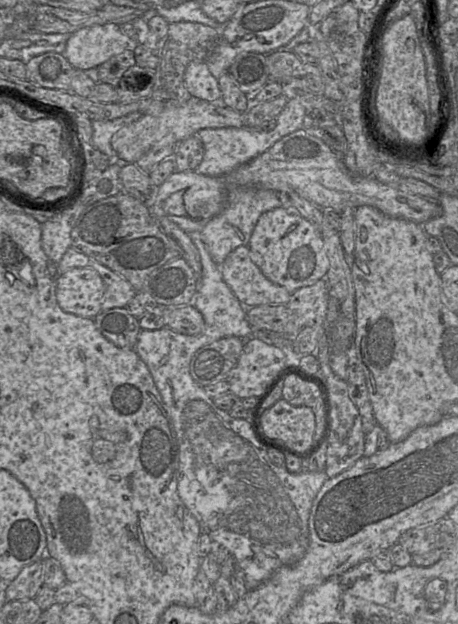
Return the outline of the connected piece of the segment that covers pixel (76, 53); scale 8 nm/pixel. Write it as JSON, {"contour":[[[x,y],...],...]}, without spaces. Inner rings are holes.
{"contour":[[[113,23],[92,25],[69,35],[64,57],[76,70],[98,68],[112,56],[138,45]]]}

